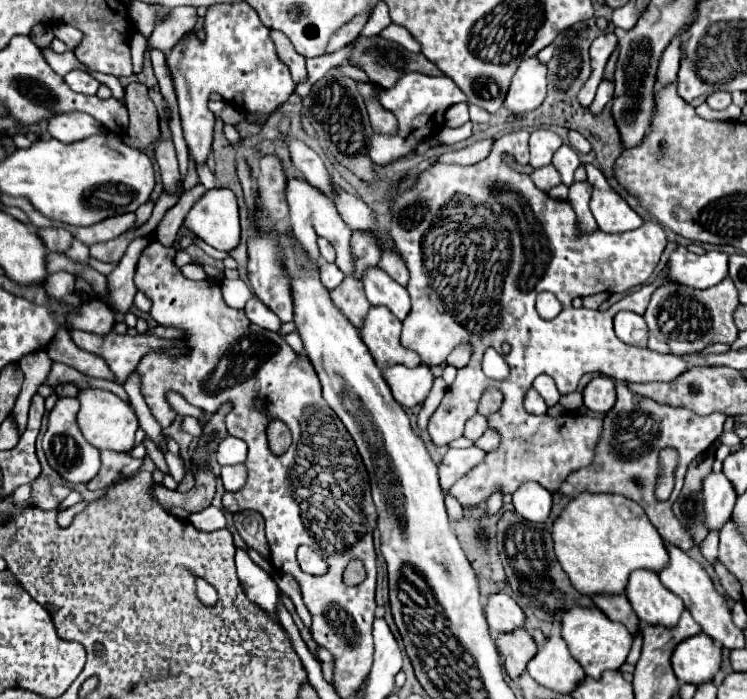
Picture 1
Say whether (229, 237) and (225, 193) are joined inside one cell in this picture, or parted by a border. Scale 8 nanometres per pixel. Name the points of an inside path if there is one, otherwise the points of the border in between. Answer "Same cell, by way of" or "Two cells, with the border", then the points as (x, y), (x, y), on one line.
Same cell, by way of (226, 215)

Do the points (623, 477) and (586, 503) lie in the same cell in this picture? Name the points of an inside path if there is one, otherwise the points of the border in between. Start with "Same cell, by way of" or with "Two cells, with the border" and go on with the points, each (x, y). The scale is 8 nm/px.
Two cells, with the border (569, 499), (576, 498), (585, 492), (591, 494), (613, 493), (626, 496), (643, 508), (649, 520), (657, 528), (666, 543)

